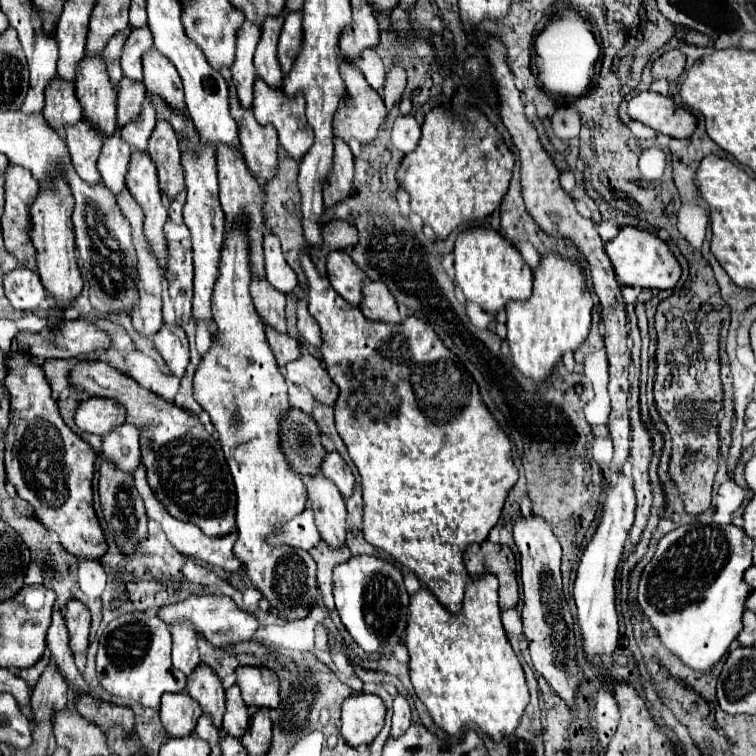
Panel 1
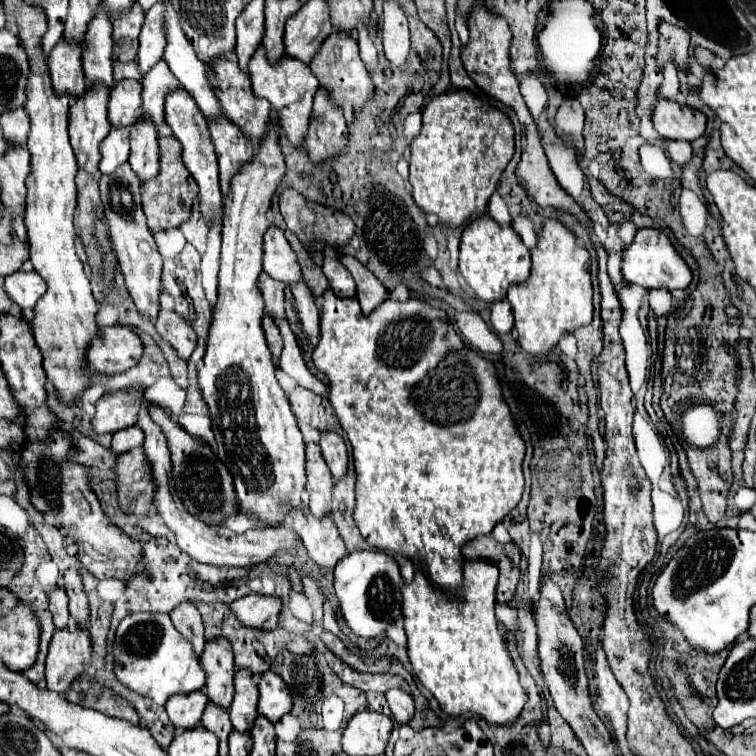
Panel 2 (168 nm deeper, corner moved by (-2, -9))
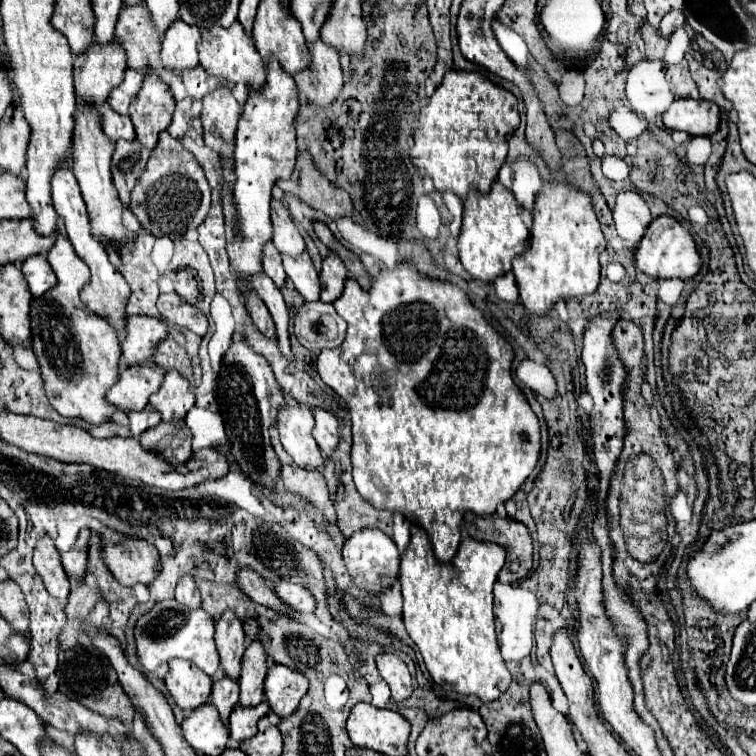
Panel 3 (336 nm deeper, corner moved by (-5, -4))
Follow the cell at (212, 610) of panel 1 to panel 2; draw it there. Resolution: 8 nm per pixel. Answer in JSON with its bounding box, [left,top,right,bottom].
[228,594,282,632]

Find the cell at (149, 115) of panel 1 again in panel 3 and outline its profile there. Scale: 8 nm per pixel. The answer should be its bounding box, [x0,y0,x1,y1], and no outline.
[161,19,201,75]

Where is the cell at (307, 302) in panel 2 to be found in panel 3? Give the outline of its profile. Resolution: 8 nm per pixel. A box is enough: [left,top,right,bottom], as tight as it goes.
[283,249,319,301]

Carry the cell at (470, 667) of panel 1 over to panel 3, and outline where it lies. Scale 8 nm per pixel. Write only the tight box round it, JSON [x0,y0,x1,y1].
[399,523,511,701]

